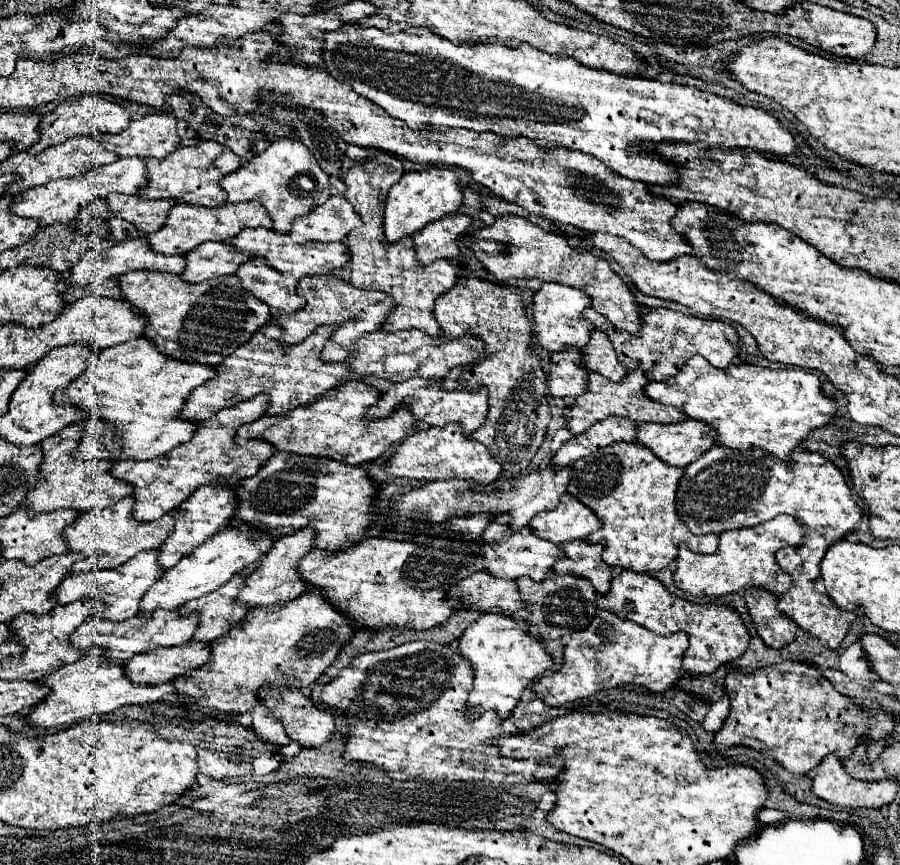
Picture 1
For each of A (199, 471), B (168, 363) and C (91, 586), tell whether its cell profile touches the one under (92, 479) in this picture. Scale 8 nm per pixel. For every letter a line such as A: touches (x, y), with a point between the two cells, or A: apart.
A: touches (121, 478)
B: touches (87, 459)
C: apart

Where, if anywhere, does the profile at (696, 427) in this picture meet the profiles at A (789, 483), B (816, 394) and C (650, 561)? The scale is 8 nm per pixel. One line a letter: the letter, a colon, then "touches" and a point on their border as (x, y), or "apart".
A: touches (700, 455)
B: touches (706, 424)
C: touches (658, 456)

